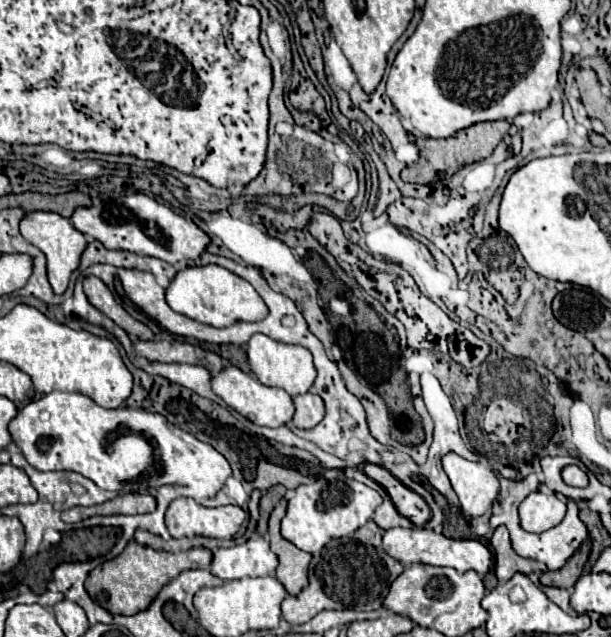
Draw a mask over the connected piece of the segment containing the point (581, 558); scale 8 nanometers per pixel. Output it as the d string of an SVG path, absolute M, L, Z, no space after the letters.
M584 541L584 543L580 545L580 549L564 563L564 567L560 567L558 571L548 571L548 575L552 577L554 587L572 589L574 583L578 581L580 573L582 573L582 567L584 567L588 555L590 555L590 541Z

